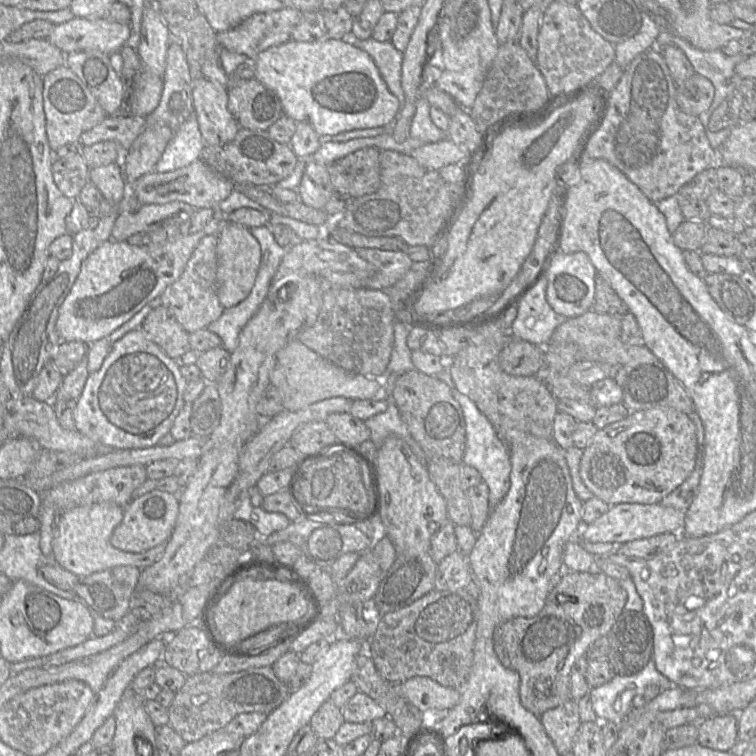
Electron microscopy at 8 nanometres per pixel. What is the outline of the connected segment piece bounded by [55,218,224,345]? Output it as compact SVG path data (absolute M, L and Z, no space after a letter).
M212 220L201 231L191 235L180 235L173 242L135 246L127 241L109 239L95 249L81 265L80 272L59 308L56 331L61 341L81 341L87 345L108 337L113 331L129 321L148 302L161 293L182 274L199 241L211 234L217 234L224 221Z

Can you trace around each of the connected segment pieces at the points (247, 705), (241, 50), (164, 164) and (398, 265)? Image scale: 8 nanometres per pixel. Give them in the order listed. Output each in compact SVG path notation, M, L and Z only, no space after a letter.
M271 666L252 667L246 670L215 674L197 672L187 676L184 685L176 692L168 707L170 725L186 743L223 729L231 720L242 713L261 712L270 714L290 694L288 683L279 680Z
M289 7L253 14L233 29L216 32L218 46L254 60L262 51L289 41L302 14Z
M193 112L174 132L154 171L170 172L189 165L201 158L205 145L196 114Z
M354 248L357 254L373 266L373 274L365 281L370 289L387 289L401 279L413 261L404 251L377 248Z

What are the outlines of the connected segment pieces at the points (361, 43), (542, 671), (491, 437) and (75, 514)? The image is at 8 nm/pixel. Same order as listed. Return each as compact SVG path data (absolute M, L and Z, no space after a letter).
M371 37L365 40L354 38L350 40L372 57L388 89L397 97L401 110L405 102L401 83L403 54L393 46L391 41L379 42Z
M570 571L566 573L556 586L550 591L546 598L545 605L542 610L534 617L516 617L507 620L500 625L498 625L494 630L494 650L500 662L506 668L513 669L518 672L520 676L520 700L522 705L536 716L541 716L545 711L555 708L569 699L571 697L570 691L570 675L571 670L575 662L584 656L587 652L588 647L599 637L608 636L611 628L613 627L615 621L619 615L623 612L624 606L627 600L627 592L619 584L619 581L606 575L603 572L589 573L580 571Z
M448 360L447 367L435 376L448 385L451 394L461 406L466 424L466 447L462 463L476 468L481 474L483 481L488 485L491 512L502 501L510 488L511 460L508 446L499 438L491 422L478 409L475 403L458 391L448 370Z
M110 502L75 507L63 512L52 542L56 563L81 578L117 566L133 566L141 570L157 562L166 549L167 541L140 553L124 552L111 544L112 532L121 523L123 513L122 507Z

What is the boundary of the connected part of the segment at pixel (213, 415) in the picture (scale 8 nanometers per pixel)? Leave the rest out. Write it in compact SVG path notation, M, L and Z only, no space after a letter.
M208 382L191 406L192 436L208 438L218 426L221 418L221 401L216 385Z

